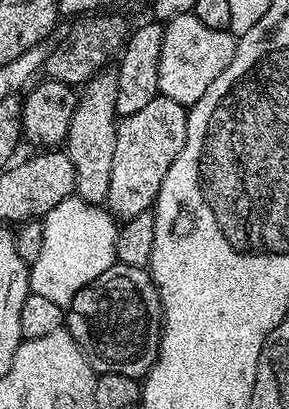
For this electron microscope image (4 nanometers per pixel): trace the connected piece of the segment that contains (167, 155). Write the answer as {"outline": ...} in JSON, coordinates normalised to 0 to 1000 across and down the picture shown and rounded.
{"outline":[[[550,232],[519,242],[491,271],[464,271],[464,281],[426,289],[405,303],[394,399],[381,416],[381,467],[367,494],[391,533],[419,543],[450,540],[536,504],[561,438],[644,350],[647,308],[651,267],[602,252],[602,242]]]}

